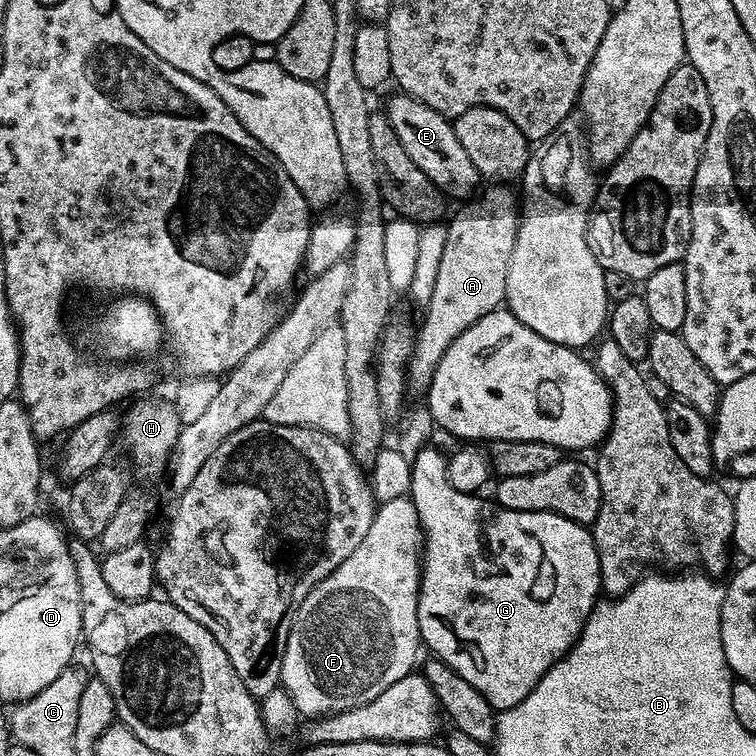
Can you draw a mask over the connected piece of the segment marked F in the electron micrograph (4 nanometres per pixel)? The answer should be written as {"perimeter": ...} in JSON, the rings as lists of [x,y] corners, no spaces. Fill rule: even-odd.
{"perimeter":[[[405,495],[381,503],[374,522],[370,522],[370,530],[366,530],[366,538],[358,542],[354,554],[312,587],[292,619],[280,683],[290,694],[301,717],[328,716],[332,712],[362,706],[370,702],[370,698],[378,698],[378,694],[382,694],[386,686],[398,682],[398,678],[413,675],[416,655],[422,652],[418,626],[421,571],[422,529],[414,502]]]}

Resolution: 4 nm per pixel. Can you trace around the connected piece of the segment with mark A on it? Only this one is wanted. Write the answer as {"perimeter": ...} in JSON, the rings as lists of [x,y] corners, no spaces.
{"perimeter":[[[504,192],[480,199],[465,203],[461,207],[465,208],[453,218],[452,224],[447,225],[446,246],[442,246],[442,263],[438,265],[438,282],[434,282],[434,294],[423,307],[424,321],[420,326],[418,324],[410,363],[411,383],[416,383],[420,390],[432,385],[438,362],[442,362],[442,354],[450,350],[454,338],[470,330],[478,318],[497,311],[505,303],[506,274],[510,271],[510,254],[514,254],[518,212],[515,207],[512,209]]]}

